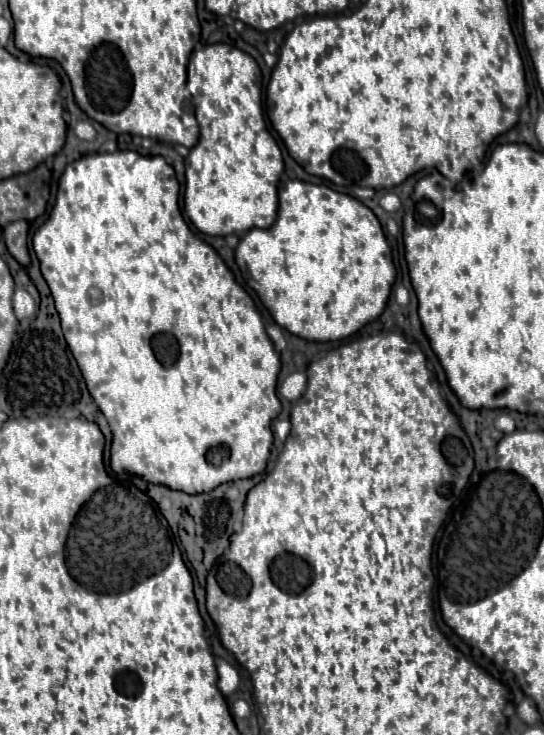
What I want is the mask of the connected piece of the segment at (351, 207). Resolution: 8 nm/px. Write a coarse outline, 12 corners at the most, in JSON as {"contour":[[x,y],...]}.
{"contour":[[280,186],[236,248],[278,326],[330,342],[378,318],[396,278],[376,214]]}

